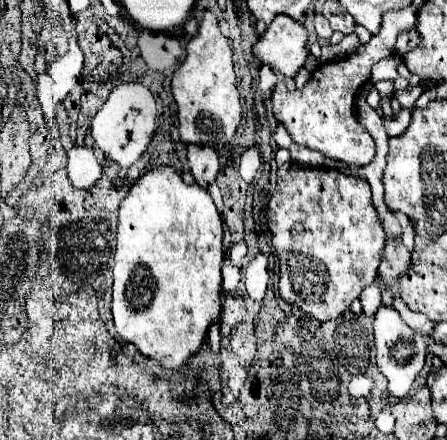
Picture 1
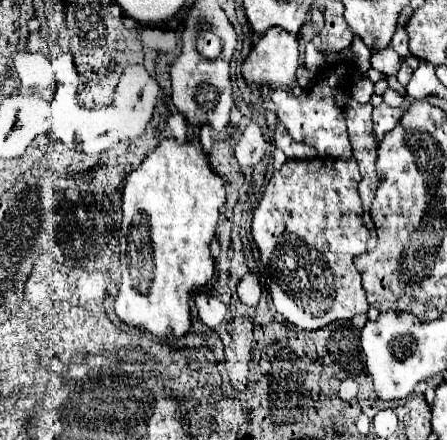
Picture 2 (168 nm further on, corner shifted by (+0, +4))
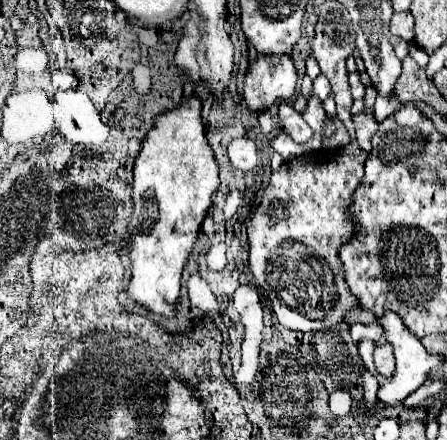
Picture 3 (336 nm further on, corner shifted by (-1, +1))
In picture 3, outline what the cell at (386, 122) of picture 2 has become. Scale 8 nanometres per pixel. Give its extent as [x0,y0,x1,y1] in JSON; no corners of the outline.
[352,114,378,152]

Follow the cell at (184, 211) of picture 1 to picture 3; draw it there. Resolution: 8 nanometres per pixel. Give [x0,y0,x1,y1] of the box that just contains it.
[128,96,220,316]

